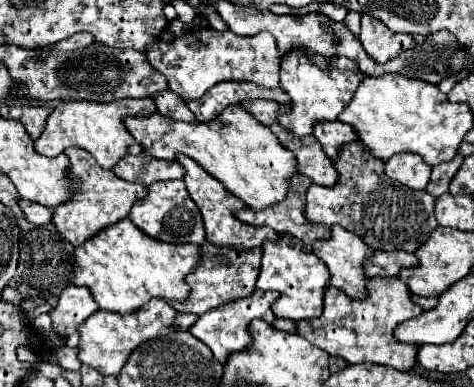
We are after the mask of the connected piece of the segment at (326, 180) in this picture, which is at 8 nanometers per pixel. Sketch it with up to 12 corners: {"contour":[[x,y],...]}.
{"contour":[[282,125],[270,131],[298,159],[316,185],[334,187],[338,171],[320,143],[298,139]]}

